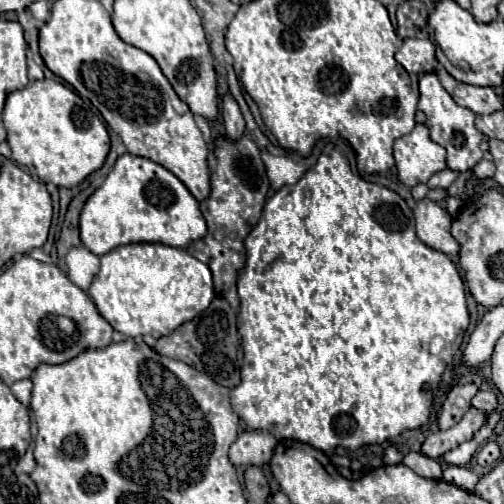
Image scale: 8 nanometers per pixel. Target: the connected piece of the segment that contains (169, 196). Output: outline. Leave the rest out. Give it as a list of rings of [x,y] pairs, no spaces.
[[[124,153],[122,157],[118,157],[114,169],[108,173],[104,183],[88,197],[80,213],[82,245],[98,257],[128,243],[162,243],[162,245],[186,249],[192,241],[198,241],[204,235],[206,235],[206,221],[202,217],[198,201],[186,189],[186,185],[162,165],[144,157],[130,155],[130,153]]]

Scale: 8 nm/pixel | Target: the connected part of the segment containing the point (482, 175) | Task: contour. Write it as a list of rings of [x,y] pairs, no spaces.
[[[480,161],[476,167],[474,167],[474,177],[478,179],[488,179],[494,175],[494,163],[492,161]]]

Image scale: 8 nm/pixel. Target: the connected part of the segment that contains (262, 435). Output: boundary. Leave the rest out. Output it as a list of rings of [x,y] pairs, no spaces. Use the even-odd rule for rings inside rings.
[[[244,431],[232,443],[228,455],[234,465],[262,467],[270,461],[276,443],[276,437],[268,431]]]

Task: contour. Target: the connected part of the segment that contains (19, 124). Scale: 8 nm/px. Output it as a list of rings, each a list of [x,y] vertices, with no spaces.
[[[42,79],[34,81],[24,89],[12,91],[6,97],[4,105],[4,127],[8,131],[8,145],[12,149],[12,159],[18,165],[26,167],[26,151],[30,153],[30,165],[34,173],[44,183],[54,183],[56,187],[76,187],[84,177],[88,177],[92,171],[100,169],[108,151],[110,151],[110,137],[106,131],[104,121],[98,117],[94,107],[88,107],[78,93],[74,93],[70,87],[54,81],[54,79]]]

